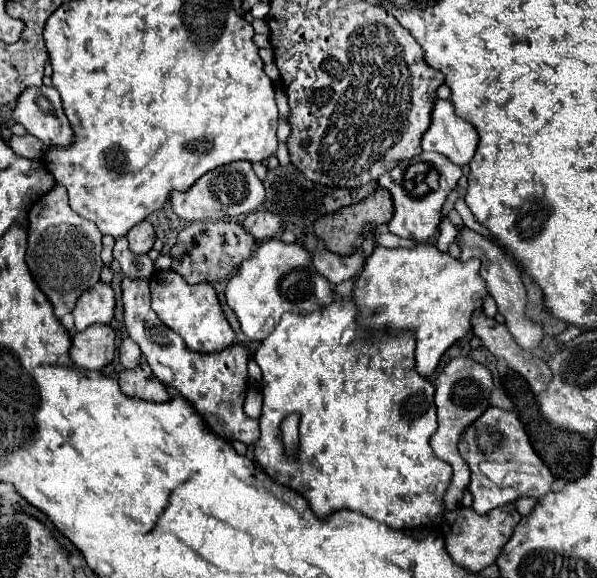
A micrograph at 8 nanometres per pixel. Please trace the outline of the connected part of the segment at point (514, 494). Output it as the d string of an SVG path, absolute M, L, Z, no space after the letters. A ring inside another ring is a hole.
M490 406L478 420L474 420L460 442L464 460L472 466L468 490L472 494L472 508L478 514L486 514L492 508L512 504L522 496L542 498L552 490L554 476L542 458L530 446L528 434L524 432L518 416L512 410L500 410ZM502 498L502 504L498 500ZM496 502L496 504L492 504Z

